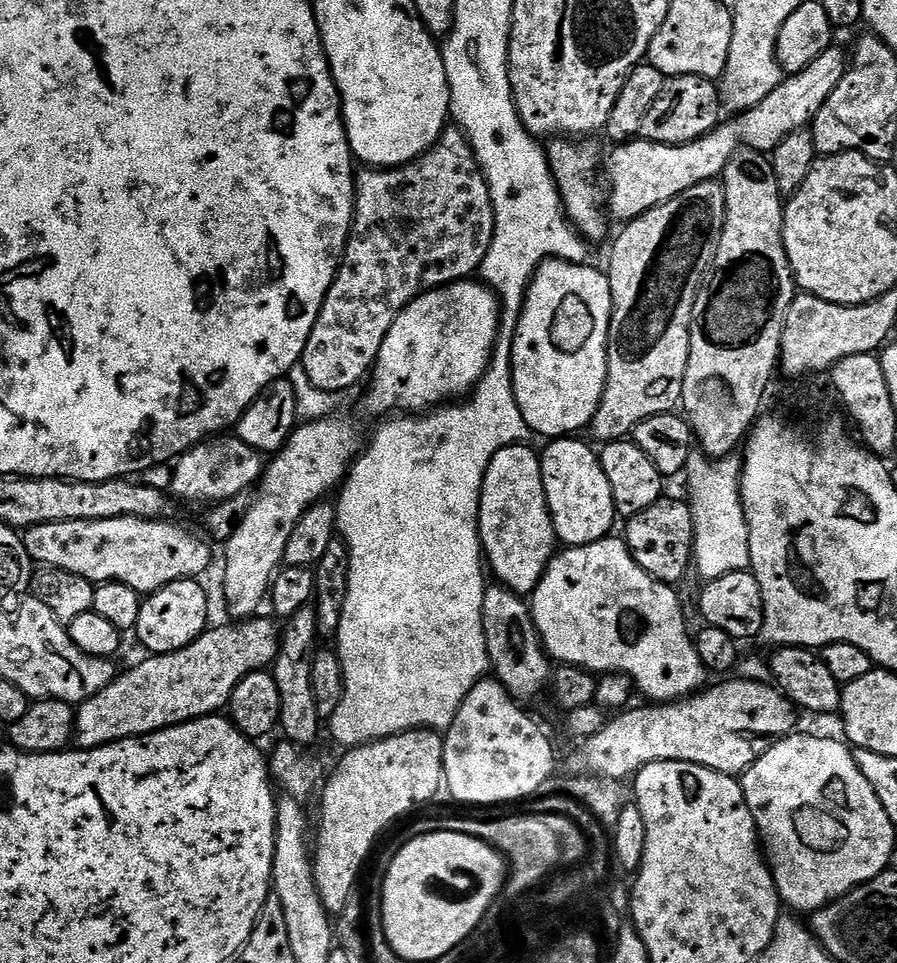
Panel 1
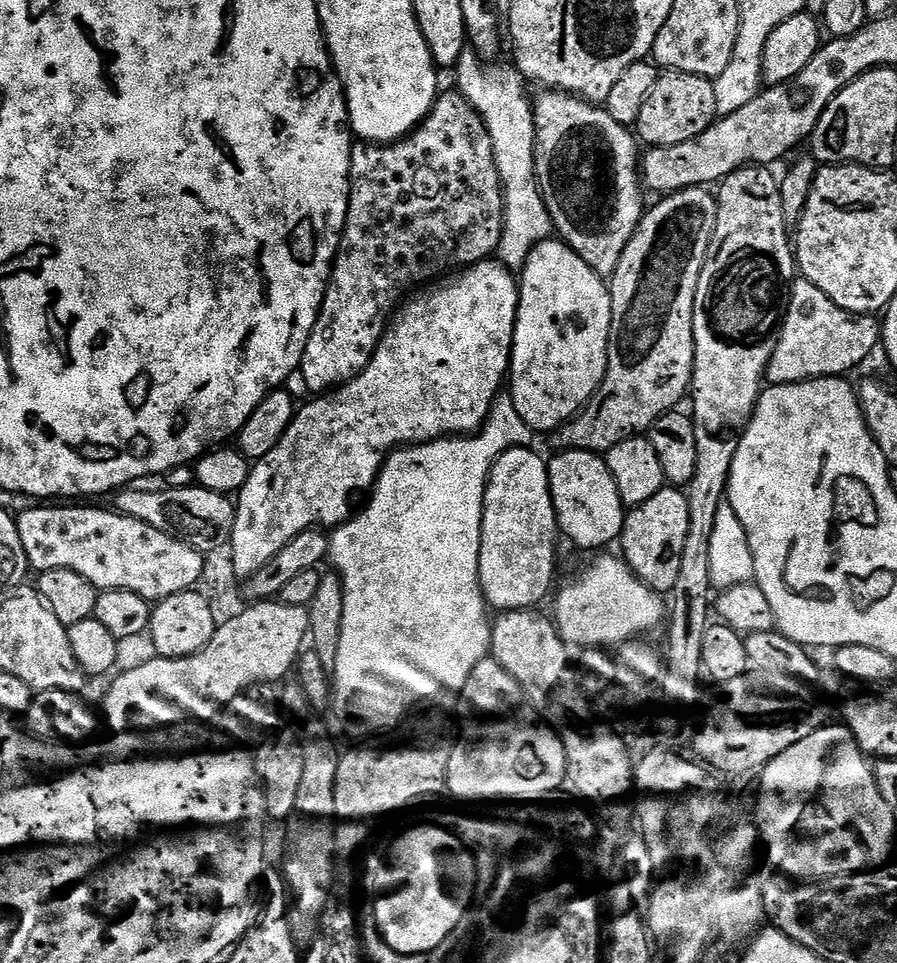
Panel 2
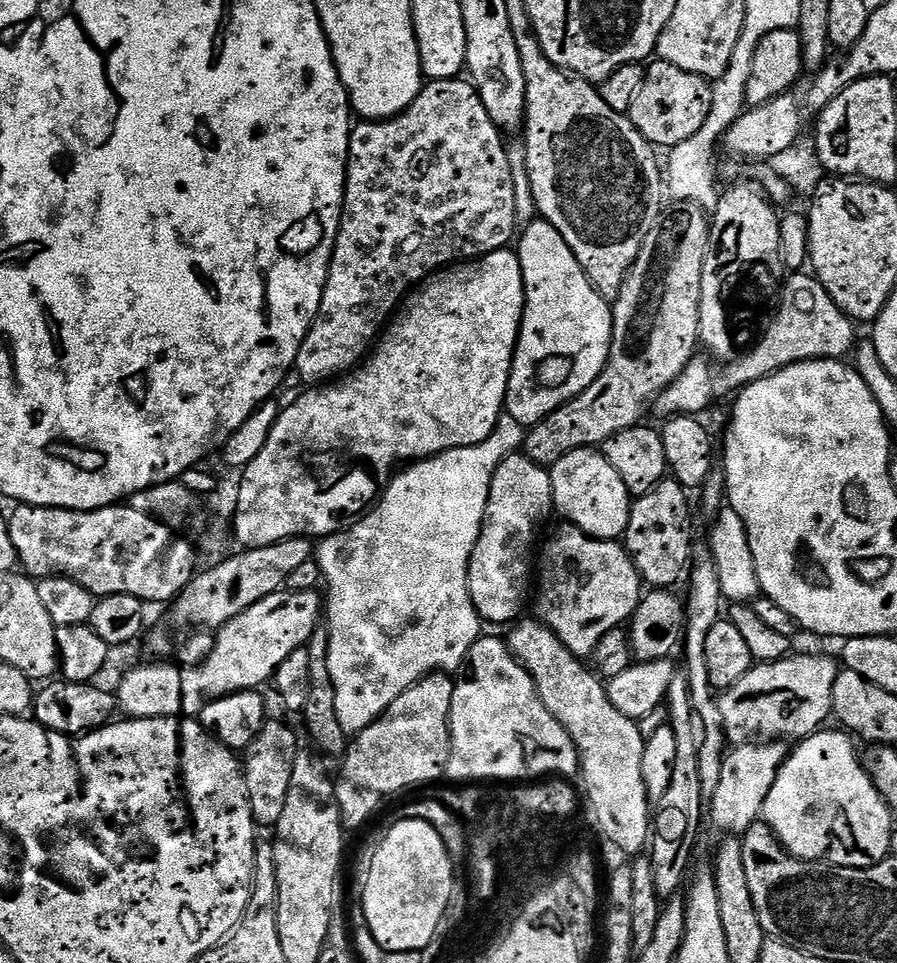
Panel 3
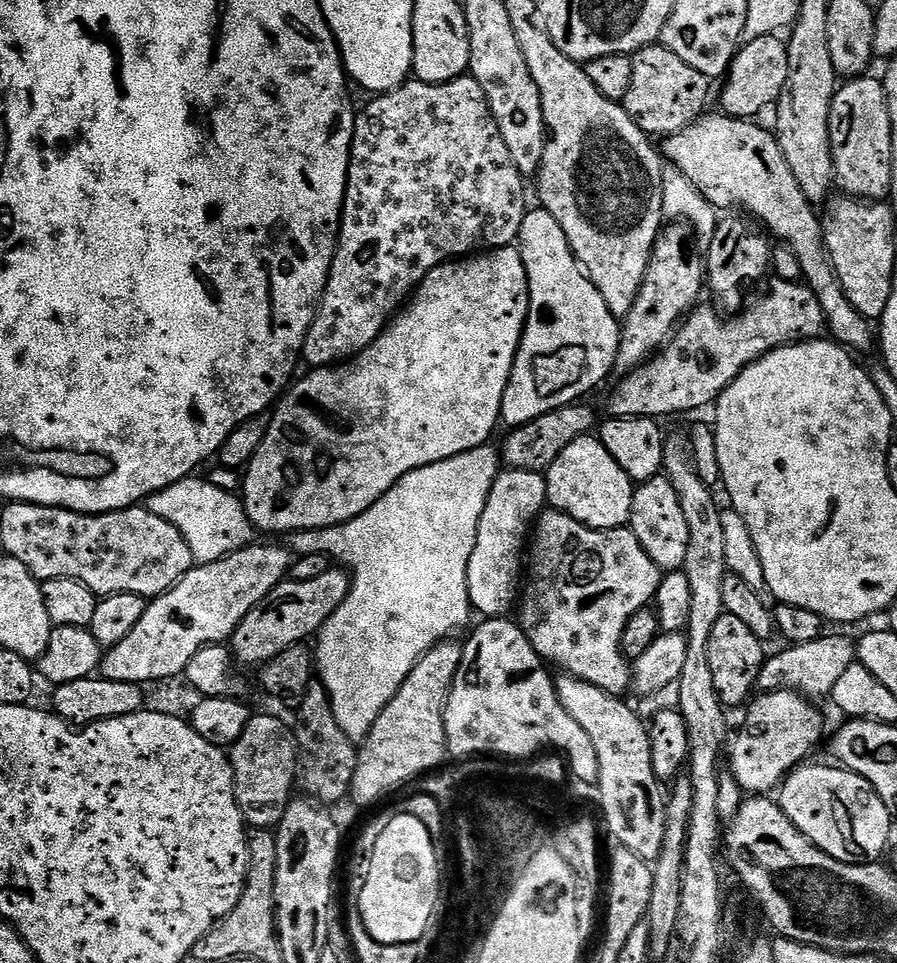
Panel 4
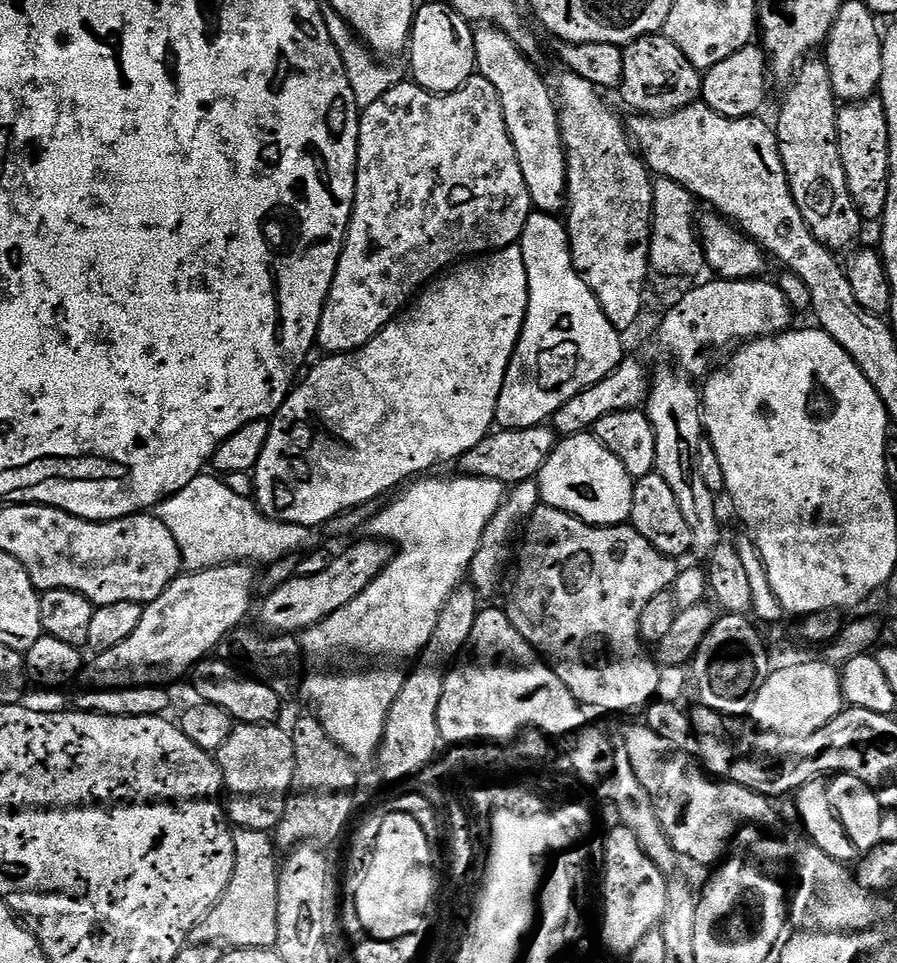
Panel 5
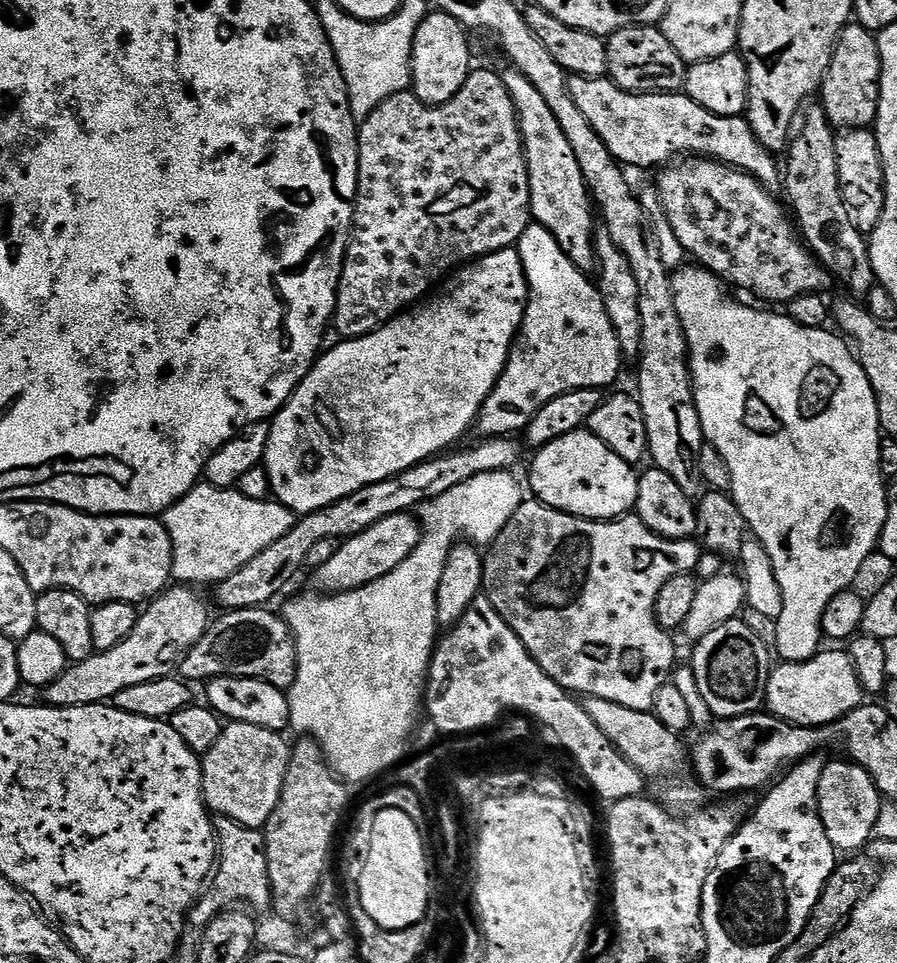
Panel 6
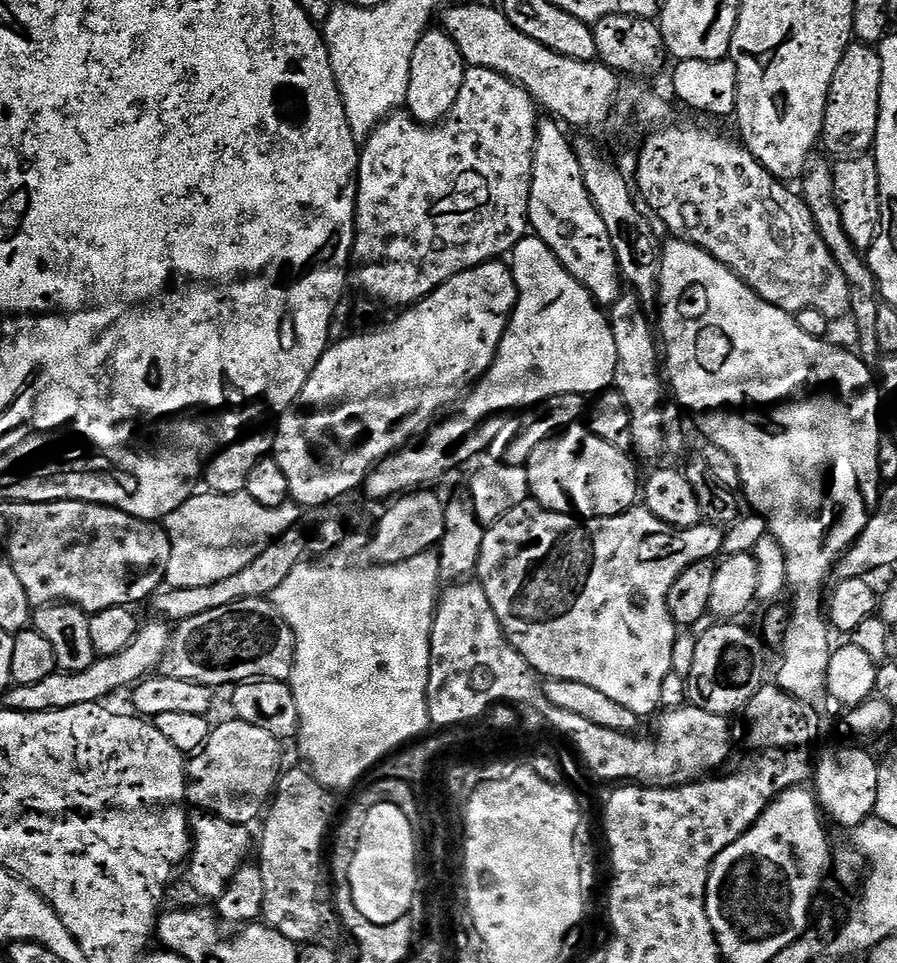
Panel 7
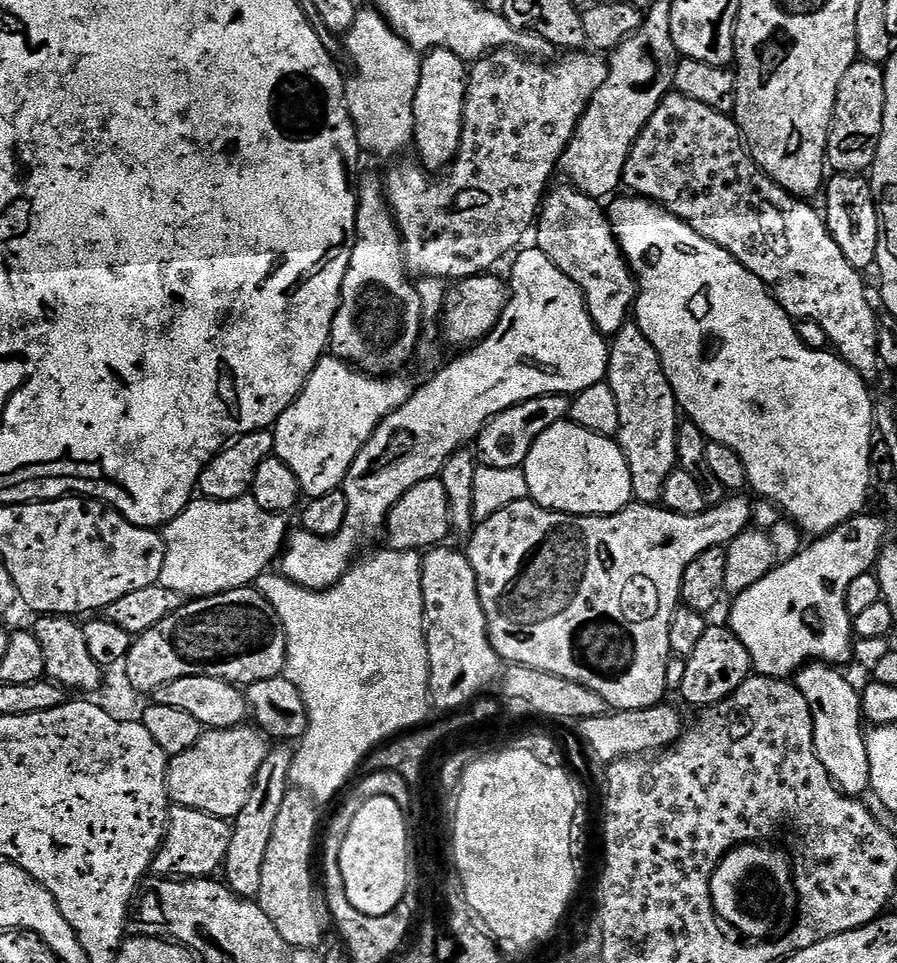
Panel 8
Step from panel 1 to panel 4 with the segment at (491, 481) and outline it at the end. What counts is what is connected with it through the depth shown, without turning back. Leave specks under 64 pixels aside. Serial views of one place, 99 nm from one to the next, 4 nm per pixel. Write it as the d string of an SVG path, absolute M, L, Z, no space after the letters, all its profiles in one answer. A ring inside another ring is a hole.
M513 468L501 471L495 482L490 486L490 494L486 498L486 510L482 510L482 518L478 522L478 538L474 542L474 554L470 554L470 566L466 570L466 586L468 587L468 597L472 603L473 609L477 613L481 612L481 617L484 618L504 618L509 615L508 612L517 607L518 604L518 589L522 584L522 564L520 568L520 559L525 559L526 545L530 540L530 529L535 525L541 512L545 511L548 504L548 482L547 479L539 472L531 472L530 470L514 470Z

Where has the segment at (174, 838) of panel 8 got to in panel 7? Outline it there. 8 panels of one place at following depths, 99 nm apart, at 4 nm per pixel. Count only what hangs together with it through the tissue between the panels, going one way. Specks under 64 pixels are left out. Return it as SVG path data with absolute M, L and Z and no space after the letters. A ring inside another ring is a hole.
M193 811L190 816L190 831L192 834L192 850L186 861L188 868L188 888L196 896L201 896L201 901L215 902L220 899L220 895L227 890L234 874L249 859L248 851L253 851L254 836L248 833L249 829L242 824L235 824L226 818L216 816L213 812Z

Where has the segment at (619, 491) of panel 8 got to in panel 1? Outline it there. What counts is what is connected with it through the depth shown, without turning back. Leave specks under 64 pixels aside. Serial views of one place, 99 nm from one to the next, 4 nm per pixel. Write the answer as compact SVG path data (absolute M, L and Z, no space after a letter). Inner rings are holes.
M556 438L540 456L542 482L546 490L548 509L552 511L552 525L556 531L556 539L561 545L577 548L583 544L593 544L605 539L612 528L612 523L618 520L618 513L614 506L614 494L610 490L610 482L606 482L606 474L600 465L597 449L576 440L580 438Z

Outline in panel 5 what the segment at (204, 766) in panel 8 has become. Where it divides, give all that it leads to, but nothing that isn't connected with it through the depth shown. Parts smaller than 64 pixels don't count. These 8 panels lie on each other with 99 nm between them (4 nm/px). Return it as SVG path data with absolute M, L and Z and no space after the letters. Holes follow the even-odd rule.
M276 722L270 724L237 723L232 729L230 738L226 738L226 742L222 742L222 746L214 754L216 764L222 770L225 789L236 795L232 801L227 801L226 815L237 829L249 828L250 830L271 833L284 816L290 793L294 788L296 759L294 758L294 742L289 729L287 727L279 728L280 726Z

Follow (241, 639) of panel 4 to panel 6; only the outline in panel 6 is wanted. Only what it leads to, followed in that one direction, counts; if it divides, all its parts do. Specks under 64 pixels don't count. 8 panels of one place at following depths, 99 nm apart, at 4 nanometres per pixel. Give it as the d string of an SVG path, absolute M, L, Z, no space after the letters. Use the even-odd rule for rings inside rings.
M406 512L382 518L382 522L374 522L374 526L362 530L362 534L350 536L343 541L338 554L334 554L334 558L330 558L326 566L315 569L316 584L320 587L317 589L328 594L353 592L390 574L390 570L402 566L402 562L406 562L406 558L414 554L414 550L420 544L421 535L422 525L419 519Z

